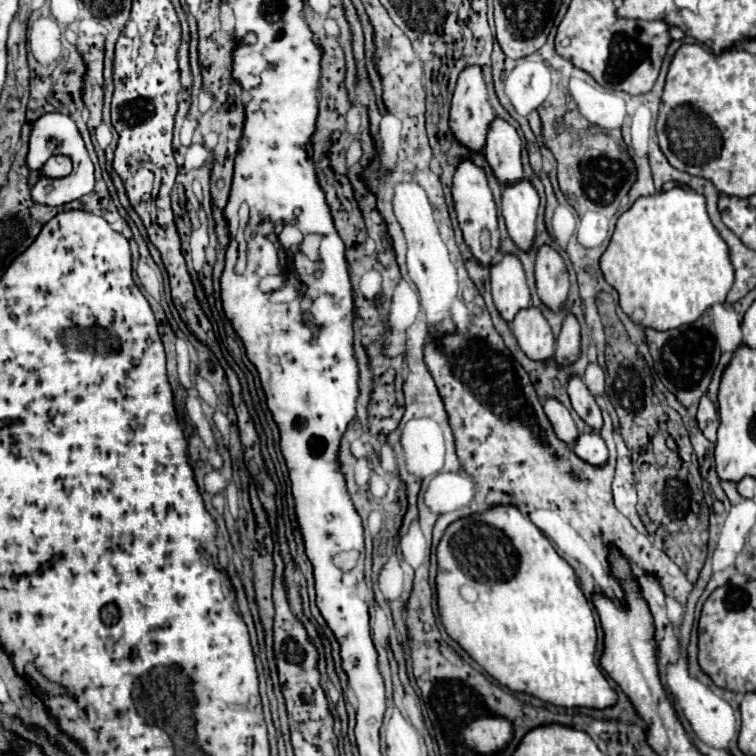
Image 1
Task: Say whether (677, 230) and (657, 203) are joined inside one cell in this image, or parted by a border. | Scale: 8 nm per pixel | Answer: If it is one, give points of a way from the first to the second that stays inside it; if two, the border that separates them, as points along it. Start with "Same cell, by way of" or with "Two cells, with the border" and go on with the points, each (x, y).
Same cell, by way of (664, 221)

